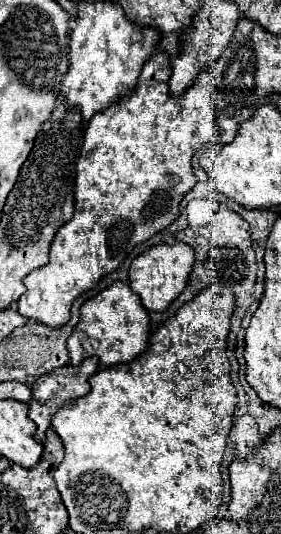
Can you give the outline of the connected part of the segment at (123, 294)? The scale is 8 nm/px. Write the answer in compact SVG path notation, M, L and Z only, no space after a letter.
M114 282L110 288L102 290L80 308L80 322L74 334L68 338L70 364L80 366L84 359L97 356L100 366L118 366L134 362L148 348L150 338L150 320L144 312L138 296L124 282Z

